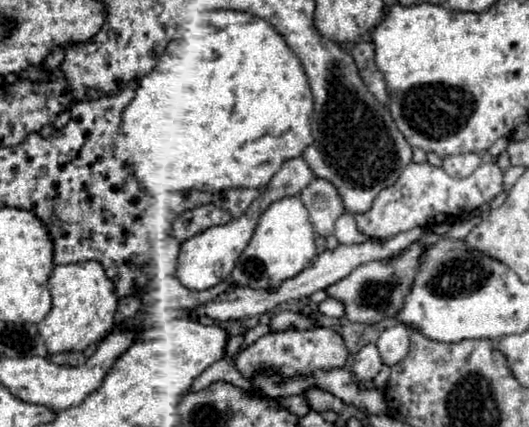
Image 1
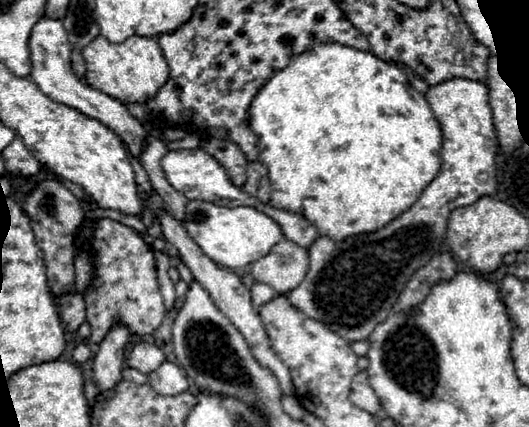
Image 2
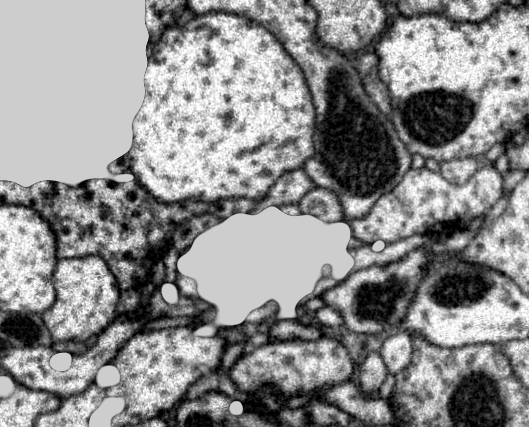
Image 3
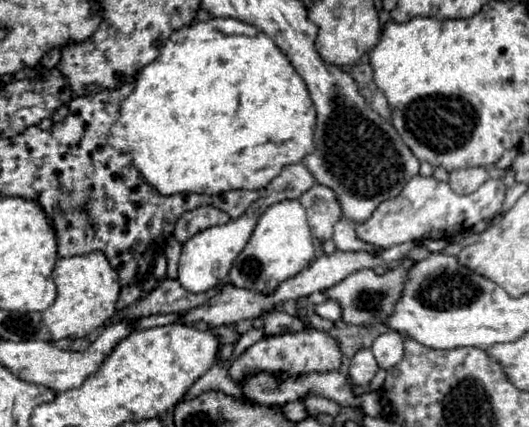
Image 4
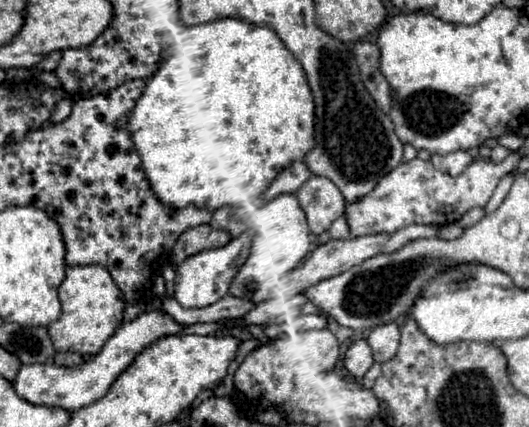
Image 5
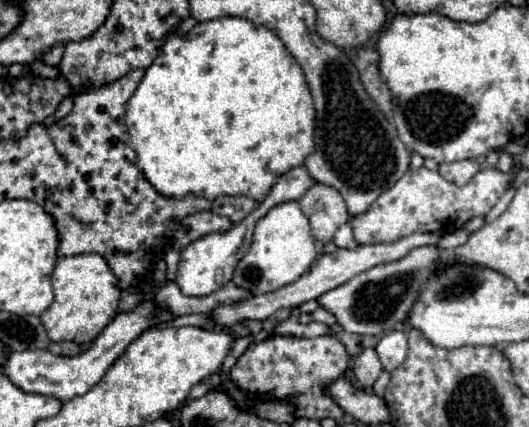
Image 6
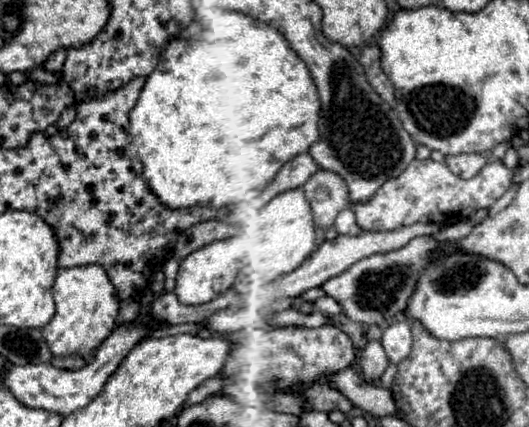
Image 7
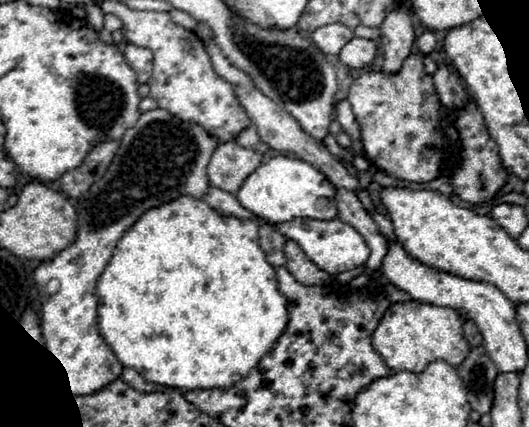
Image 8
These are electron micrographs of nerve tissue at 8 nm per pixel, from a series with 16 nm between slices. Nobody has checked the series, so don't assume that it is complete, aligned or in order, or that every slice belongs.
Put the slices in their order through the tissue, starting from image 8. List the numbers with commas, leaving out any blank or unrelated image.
8, 5, 2, 6, 7, 3, 1, 4

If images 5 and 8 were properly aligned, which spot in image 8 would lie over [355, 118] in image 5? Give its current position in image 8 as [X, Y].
[138, 168]

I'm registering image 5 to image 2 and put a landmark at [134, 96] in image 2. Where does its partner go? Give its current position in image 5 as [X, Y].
[117, 310]

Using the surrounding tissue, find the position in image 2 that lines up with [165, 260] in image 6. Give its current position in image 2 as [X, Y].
[185, 137]

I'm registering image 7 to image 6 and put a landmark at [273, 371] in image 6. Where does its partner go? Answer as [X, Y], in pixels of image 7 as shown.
[272, 362]

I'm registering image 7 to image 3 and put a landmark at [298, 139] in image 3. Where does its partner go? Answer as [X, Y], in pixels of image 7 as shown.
[303, 125]

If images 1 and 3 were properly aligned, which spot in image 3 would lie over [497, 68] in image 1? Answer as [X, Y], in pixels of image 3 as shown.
[496, 76]

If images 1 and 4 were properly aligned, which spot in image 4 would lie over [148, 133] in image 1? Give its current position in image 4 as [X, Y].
[148, 121]

